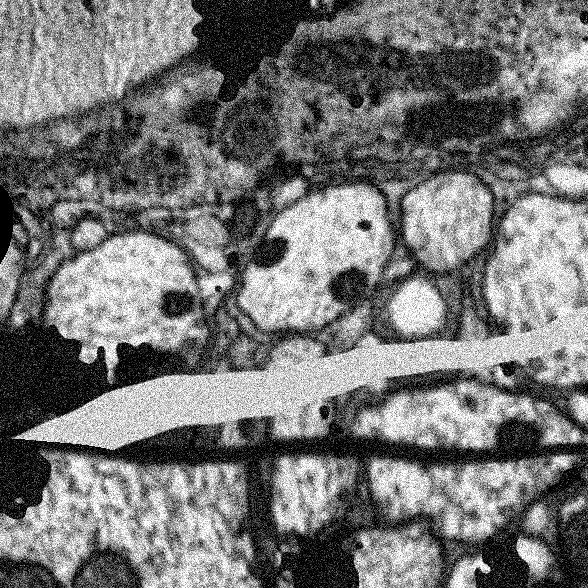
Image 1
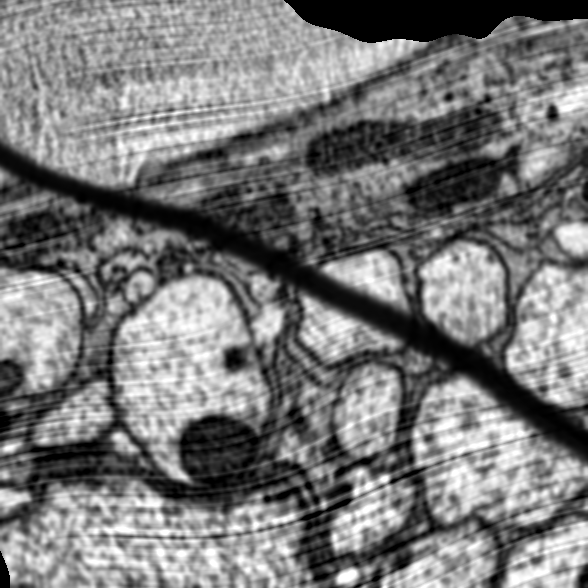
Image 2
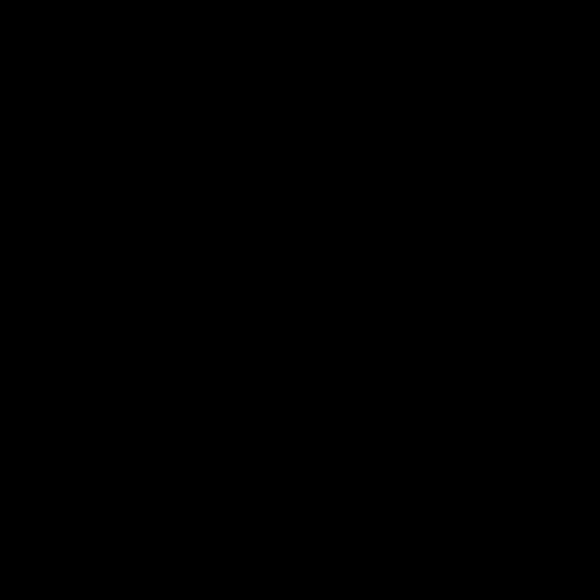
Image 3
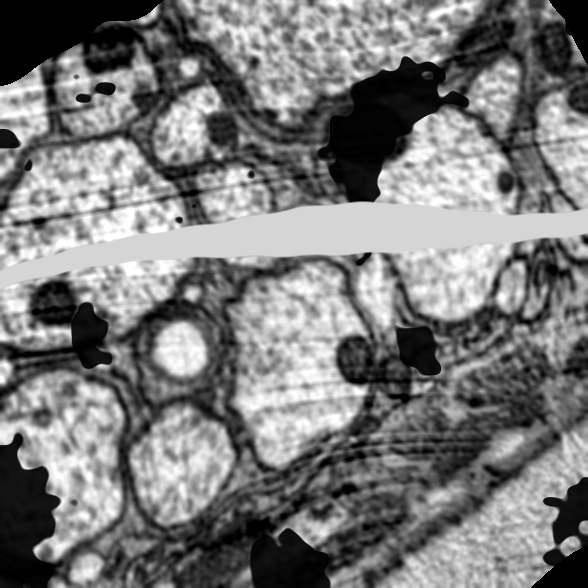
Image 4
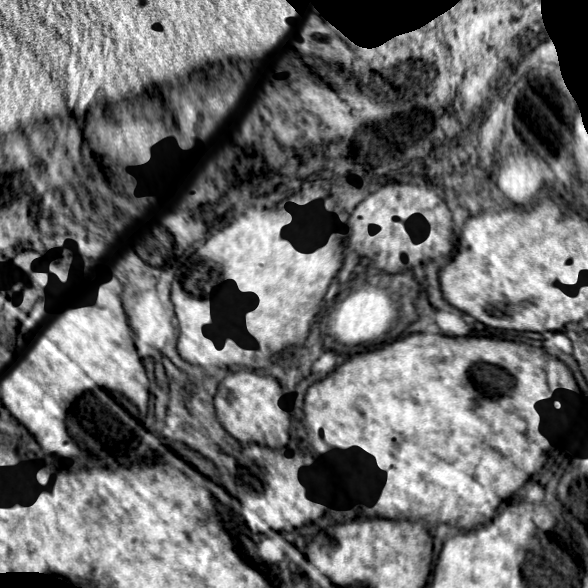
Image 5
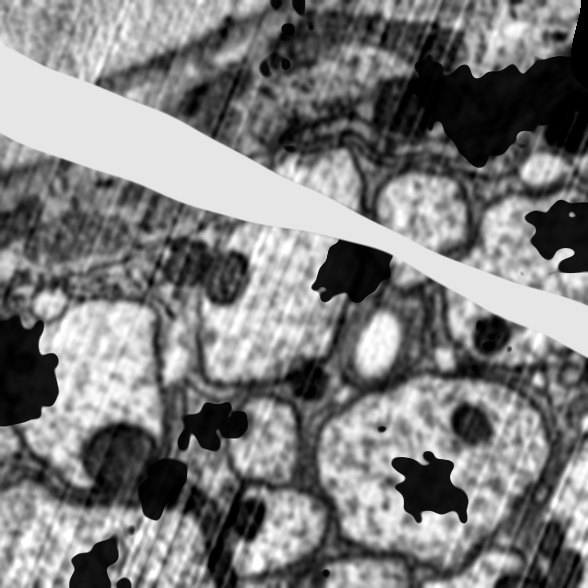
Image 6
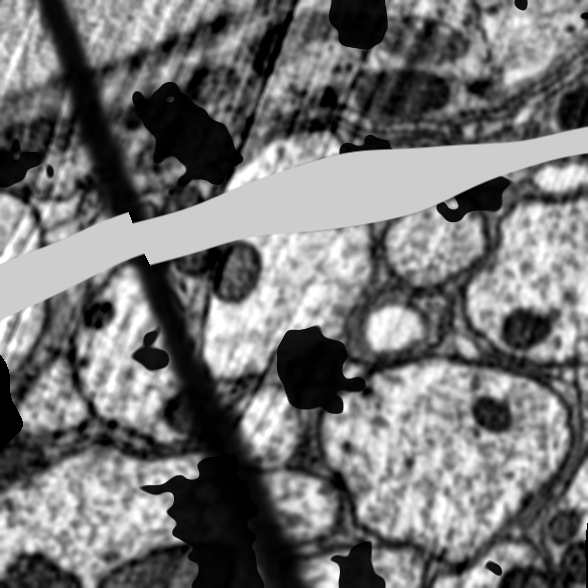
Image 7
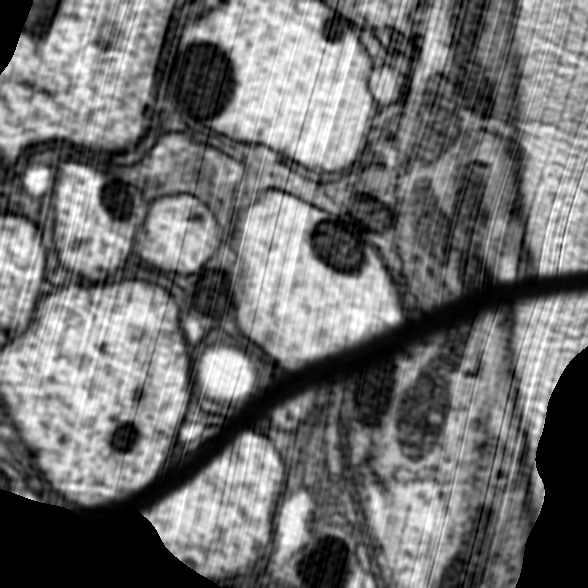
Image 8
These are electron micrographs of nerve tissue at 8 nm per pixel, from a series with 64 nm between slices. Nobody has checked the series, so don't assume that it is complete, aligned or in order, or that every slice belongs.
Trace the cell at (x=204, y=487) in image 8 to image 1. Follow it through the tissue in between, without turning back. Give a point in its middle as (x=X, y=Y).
(x=564, y=271)

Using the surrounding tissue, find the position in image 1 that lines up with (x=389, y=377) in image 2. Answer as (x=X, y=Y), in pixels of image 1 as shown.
(x=314, y=347)

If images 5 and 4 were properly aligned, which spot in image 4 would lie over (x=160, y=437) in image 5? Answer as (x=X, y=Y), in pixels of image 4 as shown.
(x=310, y=141)

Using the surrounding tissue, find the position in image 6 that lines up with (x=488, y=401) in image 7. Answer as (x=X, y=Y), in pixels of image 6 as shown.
(x=465, y=409)

